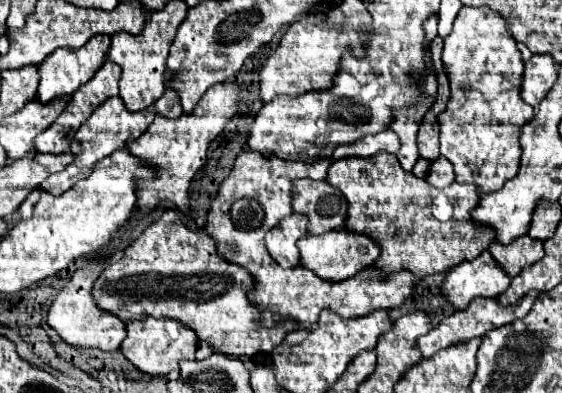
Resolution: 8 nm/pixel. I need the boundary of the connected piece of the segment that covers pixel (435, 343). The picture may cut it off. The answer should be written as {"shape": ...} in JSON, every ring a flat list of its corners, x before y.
{"shape":[[476,297,464,311,456,311,454,315,446,317,444,321,440,321,430,333,418,337,416,345,418,349,422,351,424,357,432,357,434,353,454,345,454,343,464,343,464,341,470,341,474,337,482,337,486,335,490,329,496,329,496,327,502,327,506,323,512,323,516,317,514,317,514,307,512,305,500,305,496,299,486,299,486,297]]}

